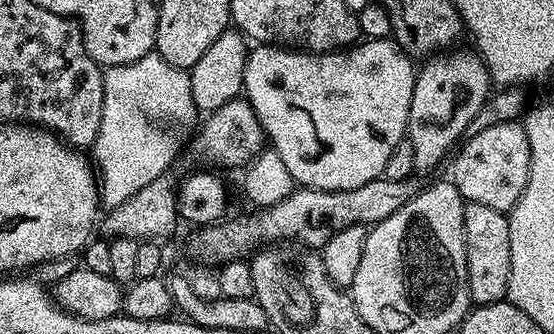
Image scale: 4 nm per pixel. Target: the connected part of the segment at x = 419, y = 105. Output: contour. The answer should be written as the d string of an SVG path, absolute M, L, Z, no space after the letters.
M441 50L428 57L422 63L425 65L422 68L420 65L416 69L413 78L407 138L411 142L411 150L415 150L415 169L418 173L431 171L445 155L448 157L458 147L459 141L469 132L469 127L475 118L475 114L479 114L479 110L491 95L489 70L486 68L484 60L481 59L476 51L457 51Z

